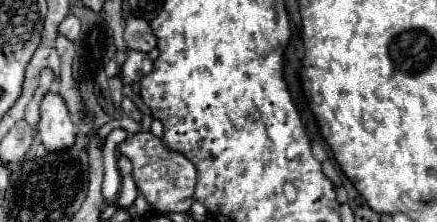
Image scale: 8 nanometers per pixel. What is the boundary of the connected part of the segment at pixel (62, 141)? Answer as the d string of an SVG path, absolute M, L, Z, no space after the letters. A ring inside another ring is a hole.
M46 92L40 100L38 134L48 152L74 144L74 124L64 98L58 92Z

